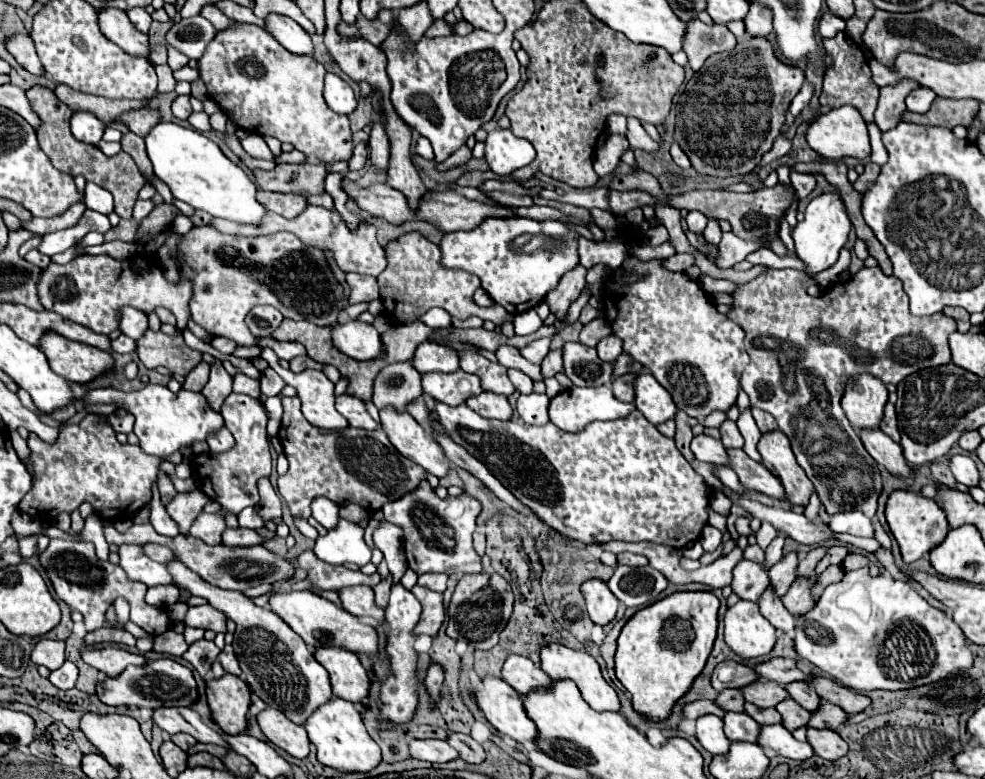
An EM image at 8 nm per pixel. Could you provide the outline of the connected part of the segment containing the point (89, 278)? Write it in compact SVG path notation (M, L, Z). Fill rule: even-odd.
M108 255L98 257L76 257L66 265L50 265L42 271L38 291L40 303L54 313L60 313L64 319L74 321L92 329L94 333L108 335L118 325L120 307L134 307L140 311L154 311L156 307L166 307L176 315L176 325L180 329L188 323L188 301L190 301L190 283L180 279L178 285L168 283L162 275L160 267L152 267L148 271L136 267L136 259L130 261L114 261Z

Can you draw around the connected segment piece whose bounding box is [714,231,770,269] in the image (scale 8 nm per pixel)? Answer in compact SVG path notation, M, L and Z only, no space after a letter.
M730 231L730 233L724 233L722 241L716 245L718 257L714 263L720 269L728 269L728 267L734 267L736 263L744 261L746 255L750 255L752 251L756 251L760 247L768 247L768 245L770 245L770 241L754 241L754 239L744 241Z

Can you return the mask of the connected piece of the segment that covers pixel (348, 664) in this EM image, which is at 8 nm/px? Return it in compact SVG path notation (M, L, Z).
M318 647L316 661L330 673L332 691L336 697L358 703L368 697L370 679L356 653L340 647Z

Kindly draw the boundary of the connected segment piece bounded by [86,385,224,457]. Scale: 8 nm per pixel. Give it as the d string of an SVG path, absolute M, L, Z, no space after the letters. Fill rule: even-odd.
M146 385L138 391L118 391L118 389L94 389L86 395L86 403L110 403L116 401L126 407L128 413L136 417L136 435L140 439L140 447L148 455L172 455L182 445L192 445L194 441L204 441L208 433L214 433L224 425L220 413L212 411L206 397L202 393L192 393L182 389L174 395L168 387L162 385Z

